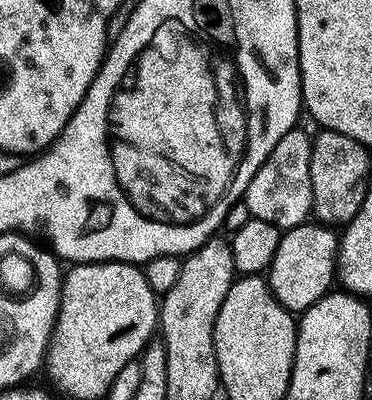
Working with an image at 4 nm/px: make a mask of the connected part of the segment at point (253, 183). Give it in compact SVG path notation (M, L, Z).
M302 127L290 129L281 139L277 139L277 147L269 151L265 163L251 177L247 184L245 200L252 217L265 223L273 223L281 231L286 231L304 224L312 216L313 183L309 183L309 155L312 138Z

